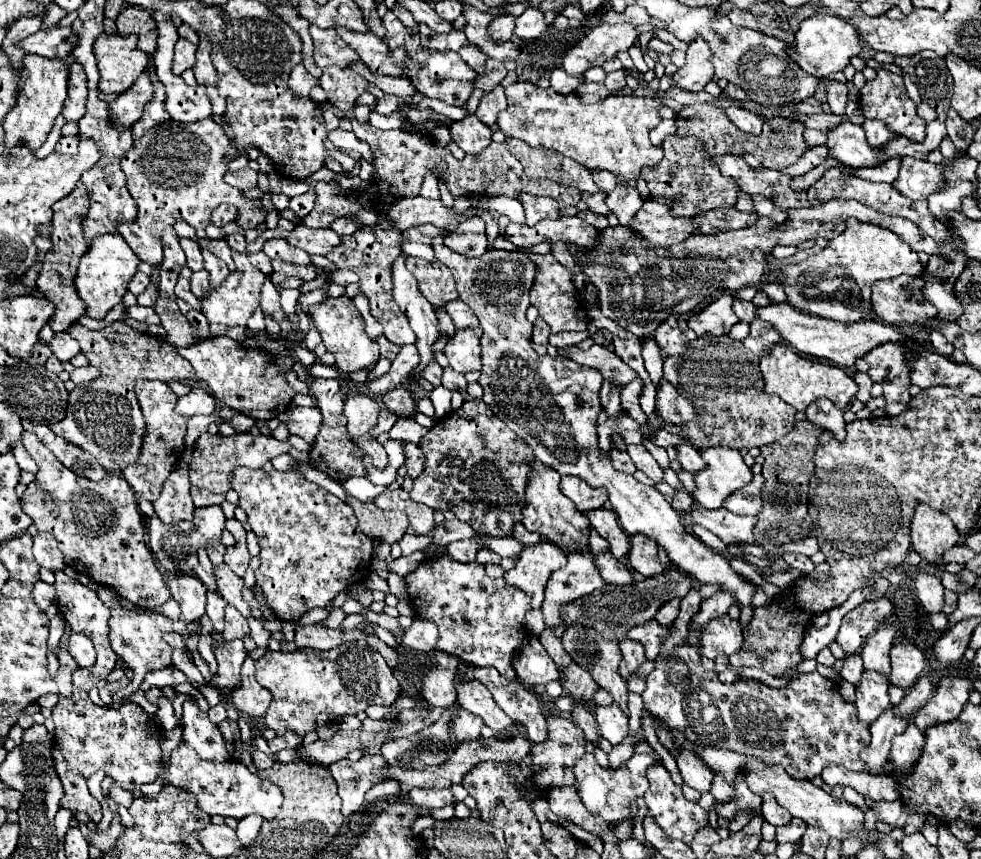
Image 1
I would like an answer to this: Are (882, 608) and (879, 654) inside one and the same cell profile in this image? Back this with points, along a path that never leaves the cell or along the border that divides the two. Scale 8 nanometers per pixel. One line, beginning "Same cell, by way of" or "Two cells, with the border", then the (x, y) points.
Two cells, with the border (860, 653), (862, 651), (863, 645), (866, 643), (867, 637), (870, 637), (875, 631), (878, 631), (879, 627), (886, 626), (886, 624), (890, 624)

